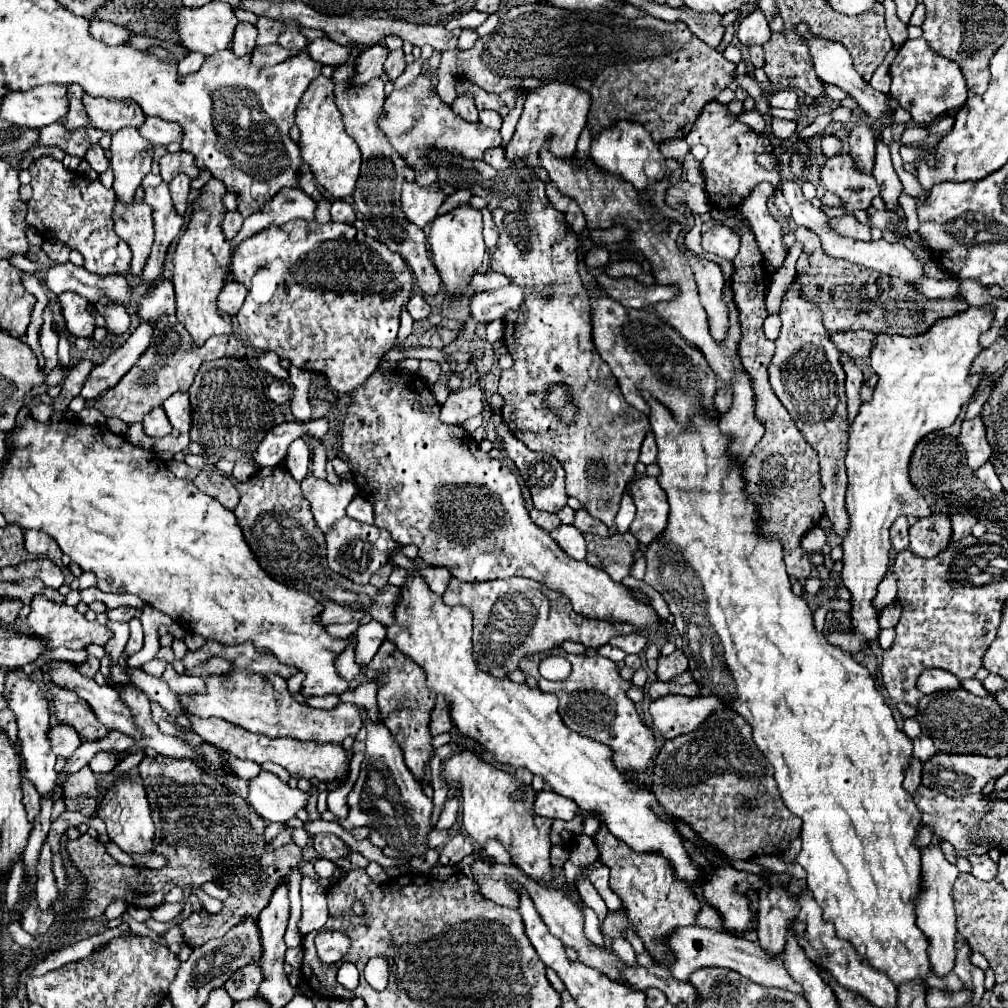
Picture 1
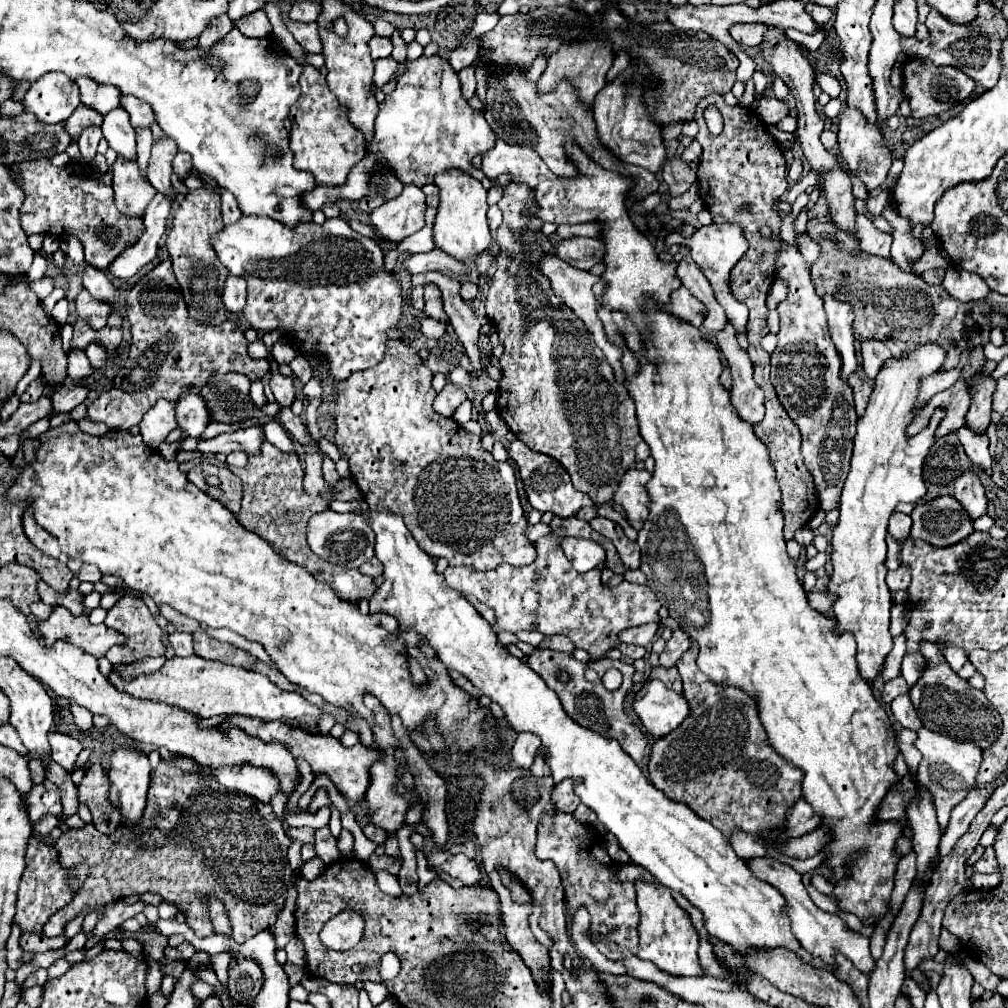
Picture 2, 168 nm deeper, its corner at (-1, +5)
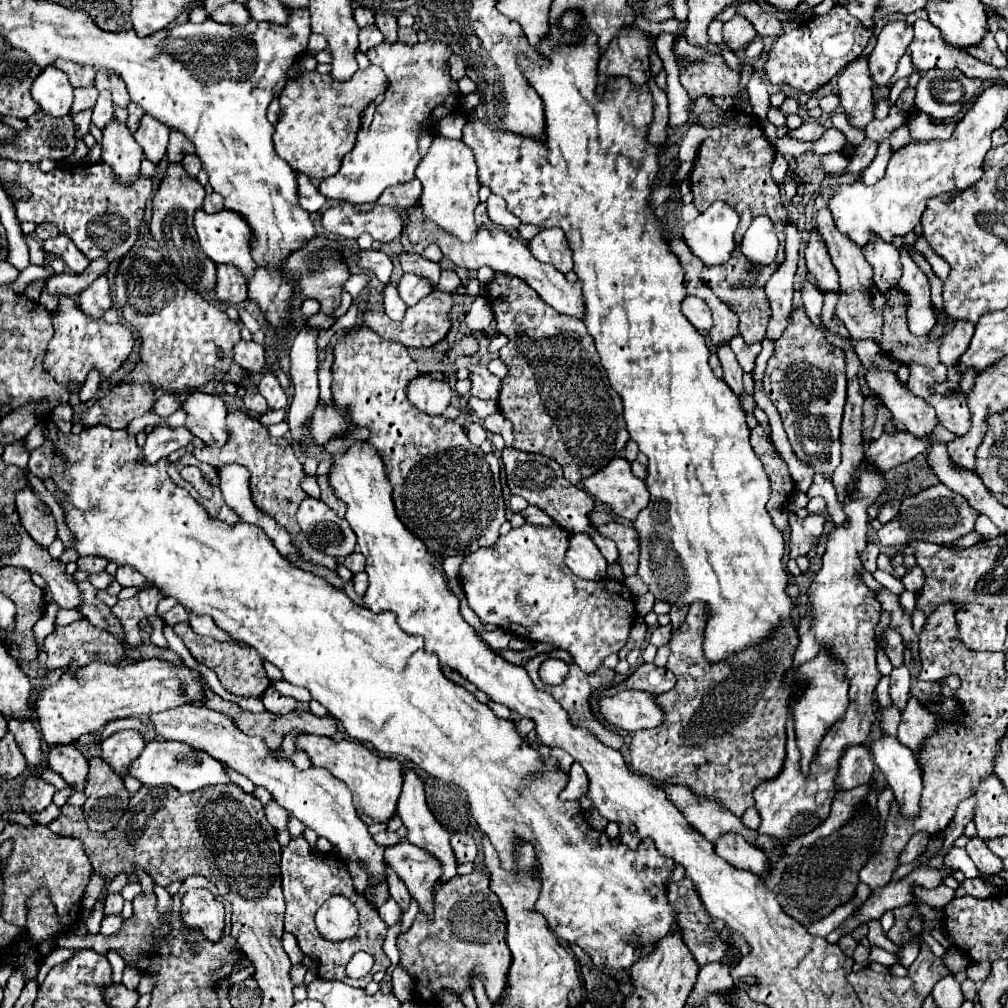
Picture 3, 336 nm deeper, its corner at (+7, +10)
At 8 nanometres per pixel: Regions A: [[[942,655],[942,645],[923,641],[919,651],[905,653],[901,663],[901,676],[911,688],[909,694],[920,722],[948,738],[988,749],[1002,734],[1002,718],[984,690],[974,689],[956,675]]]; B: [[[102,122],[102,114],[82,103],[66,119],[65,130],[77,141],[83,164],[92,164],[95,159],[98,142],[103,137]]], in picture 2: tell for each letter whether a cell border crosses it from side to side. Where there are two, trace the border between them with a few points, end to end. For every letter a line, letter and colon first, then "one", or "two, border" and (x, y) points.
A: two, border (919, 651), (925, 660), (925, 665), (911, 688)
B: two, border (100, 126), (95, 124), (88, 126), (76, 140)

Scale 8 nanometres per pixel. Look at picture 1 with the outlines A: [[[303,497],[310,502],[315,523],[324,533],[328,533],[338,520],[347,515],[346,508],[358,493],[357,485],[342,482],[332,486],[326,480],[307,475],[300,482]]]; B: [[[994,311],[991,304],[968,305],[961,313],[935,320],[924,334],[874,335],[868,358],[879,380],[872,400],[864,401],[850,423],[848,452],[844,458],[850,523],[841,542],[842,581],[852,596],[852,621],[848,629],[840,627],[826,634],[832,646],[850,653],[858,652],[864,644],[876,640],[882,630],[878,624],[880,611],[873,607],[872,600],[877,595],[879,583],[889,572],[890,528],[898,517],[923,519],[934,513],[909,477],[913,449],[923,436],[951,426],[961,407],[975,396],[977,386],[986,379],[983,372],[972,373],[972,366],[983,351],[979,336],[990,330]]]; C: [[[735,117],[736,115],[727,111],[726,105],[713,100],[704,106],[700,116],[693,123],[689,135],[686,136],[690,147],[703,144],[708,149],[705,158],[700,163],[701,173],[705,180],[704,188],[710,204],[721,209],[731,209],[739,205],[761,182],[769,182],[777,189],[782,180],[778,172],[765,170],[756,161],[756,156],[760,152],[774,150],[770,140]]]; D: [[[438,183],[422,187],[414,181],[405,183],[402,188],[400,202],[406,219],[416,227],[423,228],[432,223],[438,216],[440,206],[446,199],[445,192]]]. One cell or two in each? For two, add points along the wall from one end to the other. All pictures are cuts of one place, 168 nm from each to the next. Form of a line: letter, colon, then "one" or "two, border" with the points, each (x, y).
A: one
B: one
C: one
D: one

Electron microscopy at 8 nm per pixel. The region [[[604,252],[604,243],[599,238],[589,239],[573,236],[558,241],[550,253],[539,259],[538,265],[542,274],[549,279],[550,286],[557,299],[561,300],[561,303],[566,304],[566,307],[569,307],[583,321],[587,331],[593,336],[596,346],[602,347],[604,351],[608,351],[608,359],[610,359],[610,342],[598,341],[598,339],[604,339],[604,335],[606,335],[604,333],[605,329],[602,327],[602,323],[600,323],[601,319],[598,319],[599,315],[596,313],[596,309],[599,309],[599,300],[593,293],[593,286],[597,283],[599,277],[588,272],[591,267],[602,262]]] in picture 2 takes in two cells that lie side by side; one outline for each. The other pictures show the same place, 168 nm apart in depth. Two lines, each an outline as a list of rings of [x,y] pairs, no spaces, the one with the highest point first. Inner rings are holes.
[[[573,236],[558,241],[552,252],[576,270],[589,271],[591,267],[602,262],[605,246],[599,238]]]
[[[552,251],[539,259],[538,265],[542,274],[549,279],[550,286],[552,287],[552,291],[554,291],[554,295],[557,296],[557,299],[561,300],[561,303],[566,304],[566,307],[569,307],[583,321],[587,327],[587,331],[593,336],[596,346],[602,347],[604,351],[608,351],[608,359],[610,359],[610,342],[598,341],[598,339],[604,339],[604,335],[606,335],[604,333],[605,329],[602,327],[602,323],[600,323],[601,319],[598,319],[599,315],[596,313],[596,309],[599,309],[599,300],[596,298],[595,293],[593,293],[593,286],[597,283],[599,277],[590,274],[588,271],[576,270],[572,265],[559,259]]]

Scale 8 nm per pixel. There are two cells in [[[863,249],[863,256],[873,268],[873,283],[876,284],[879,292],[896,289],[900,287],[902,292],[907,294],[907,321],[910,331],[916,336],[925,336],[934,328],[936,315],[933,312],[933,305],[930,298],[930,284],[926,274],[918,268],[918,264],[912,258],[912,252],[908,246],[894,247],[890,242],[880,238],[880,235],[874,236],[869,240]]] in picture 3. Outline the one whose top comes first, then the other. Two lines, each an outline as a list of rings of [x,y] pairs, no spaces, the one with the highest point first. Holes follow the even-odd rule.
[[[874,236],[869,240],[863,249],[863,256],[873,268],[873,283],[876,284],[879,292],[896,289],[898,279],[902,273],[899,251],[890,242]]]
[[[902,245],[897,250],[902,263],[898,287],[907,294],[908,327],[916,336],[925,336],[937,324],[930,300],[930,284],[926,274],[918,268],[918,264],[912,258],[908,246]]]

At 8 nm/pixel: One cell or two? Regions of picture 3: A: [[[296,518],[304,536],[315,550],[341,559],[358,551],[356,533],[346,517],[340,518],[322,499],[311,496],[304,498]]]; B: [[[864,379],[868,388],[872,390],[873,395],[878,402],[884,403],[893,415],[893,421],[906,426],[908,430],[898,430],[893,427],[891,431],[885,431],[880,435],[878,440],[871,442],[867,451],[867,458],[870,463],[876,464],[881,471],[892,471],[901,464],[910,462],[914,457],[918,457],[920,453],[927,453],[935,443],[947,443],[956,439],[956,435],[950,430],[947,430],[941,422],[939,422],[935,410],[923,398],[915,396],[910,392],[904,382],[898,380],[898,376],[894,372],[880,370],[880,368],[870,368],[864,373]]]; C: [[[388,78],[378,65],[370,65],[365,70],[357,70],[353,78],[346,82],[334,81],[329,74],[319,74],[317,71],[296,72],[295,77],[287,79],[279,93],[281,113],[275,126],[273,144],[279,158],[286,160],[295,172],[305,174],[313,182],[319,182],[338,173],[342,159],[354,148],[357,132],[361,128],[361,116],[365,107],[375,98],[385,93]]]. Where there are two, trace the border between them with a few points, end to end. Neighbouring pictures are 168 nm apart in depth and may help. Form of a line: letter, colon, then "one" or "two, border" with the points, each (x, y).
A: one
B: two, border (938, 420), (926, 434), (917, 435), (907, 430)
C: one

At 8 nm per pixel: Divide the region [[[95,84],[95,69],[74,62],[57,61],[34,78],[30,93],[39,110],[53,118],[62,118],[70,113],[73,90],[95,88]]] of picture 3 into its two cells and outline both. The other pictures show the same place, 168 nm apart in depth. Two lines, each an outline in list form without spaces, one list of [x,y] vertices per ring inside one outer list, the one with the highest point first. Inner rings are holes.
[[[57,61],[56,65],[58,69],[67,75],[70,85],[74,89],[95,88],[96,72],[90,66],[79,65],[69,61]]]
[[[57,65],[42,69],[31,83],[31,98],[36,101],[39,110],[53,118],[69,115],[73,104],[73,86]]]

